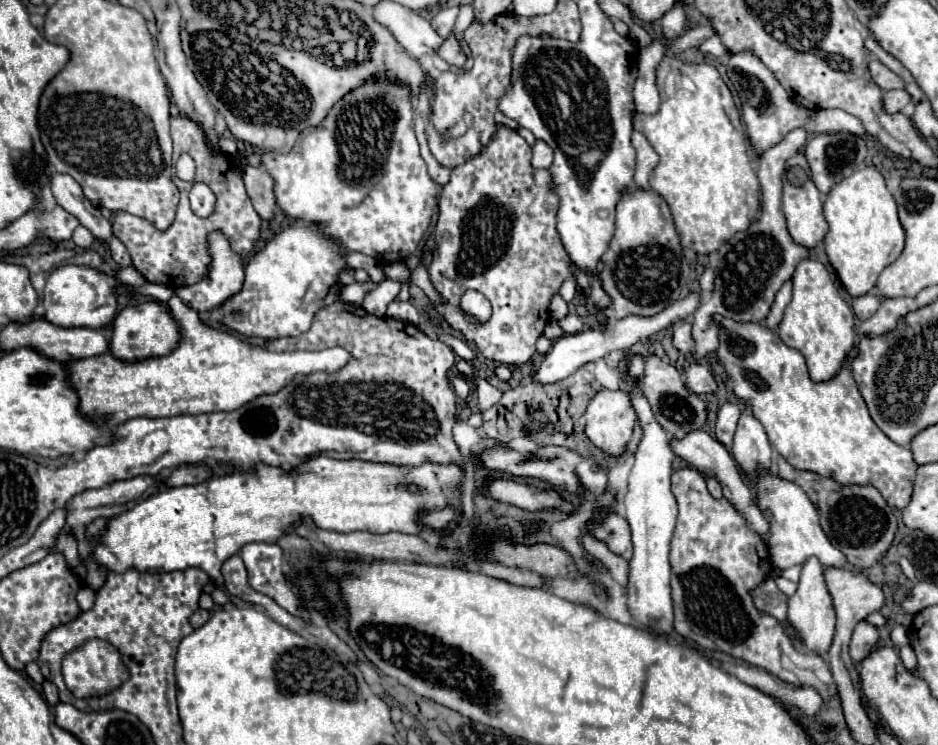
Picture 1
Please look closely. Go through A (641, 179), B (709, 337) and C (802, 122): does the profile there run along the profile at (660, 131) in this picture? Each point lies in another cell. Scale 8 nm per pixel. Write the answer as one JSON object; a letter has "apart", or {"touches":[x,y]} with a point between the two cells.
{"A":{"touches":[653,149]},"B":{"touches":[736,233]},"C":{"touches":[742,121]}}

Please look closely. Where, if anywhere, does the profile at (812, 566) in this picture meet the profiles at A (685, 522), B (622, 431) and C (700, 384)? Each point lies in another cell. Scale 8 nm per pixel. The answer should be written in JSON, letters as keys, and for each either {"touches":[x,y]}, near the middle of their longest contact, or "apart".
{"A":{"touches":[806,648]},"B":"apart","C":"apart"}

